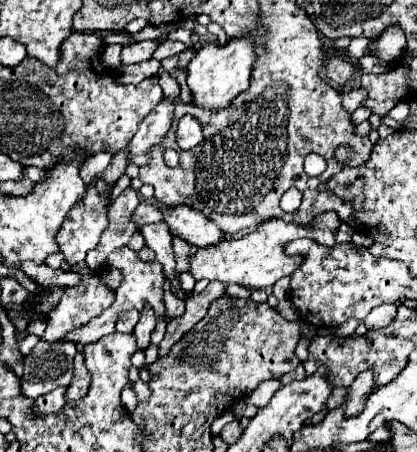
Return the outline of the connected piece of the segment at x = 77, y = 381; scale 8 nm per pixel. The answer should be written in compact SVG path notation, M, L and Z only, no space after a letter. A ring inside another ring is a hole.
M78 352L74 358L74 380L72 380L72 386L68 386L66 398L80 400L88 394L88 388L90 388L90 370L84 364L84 354Z

